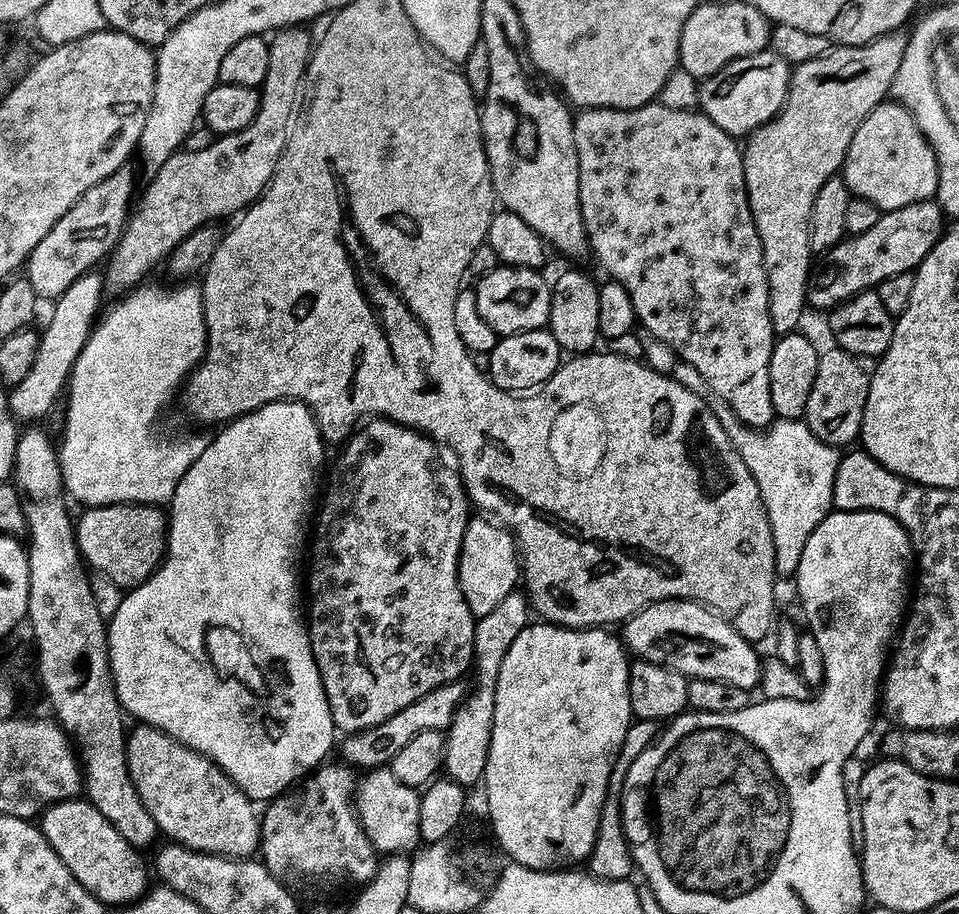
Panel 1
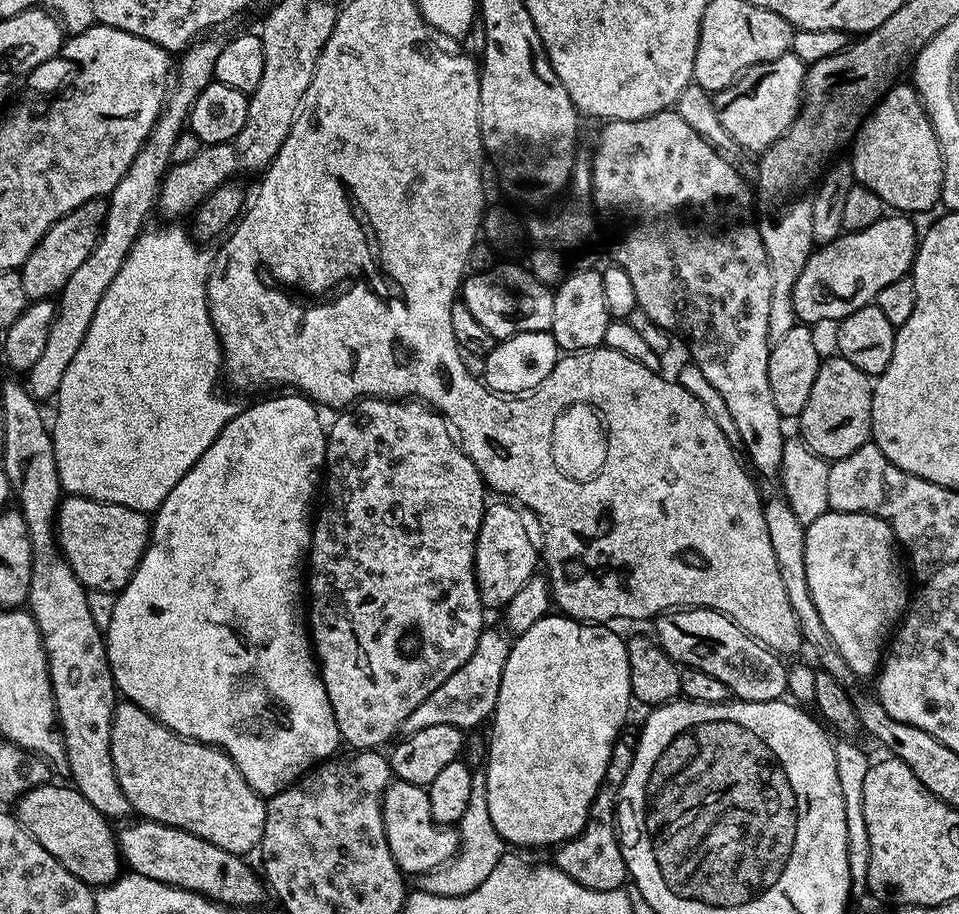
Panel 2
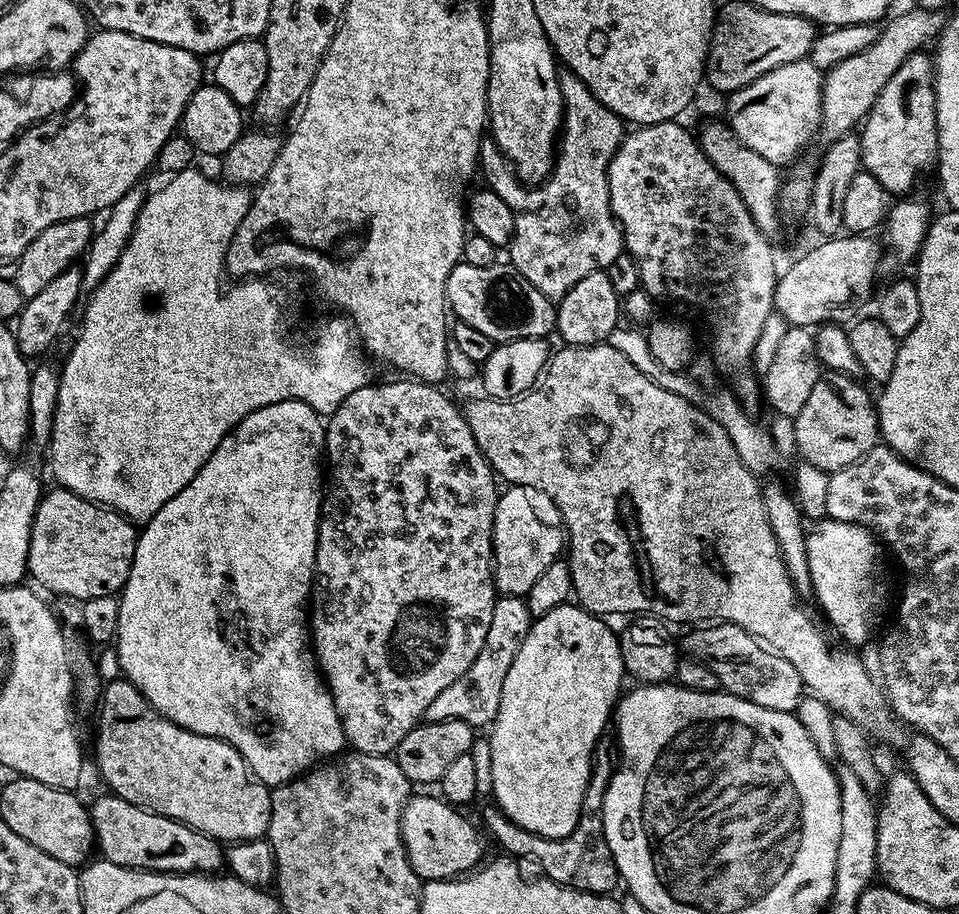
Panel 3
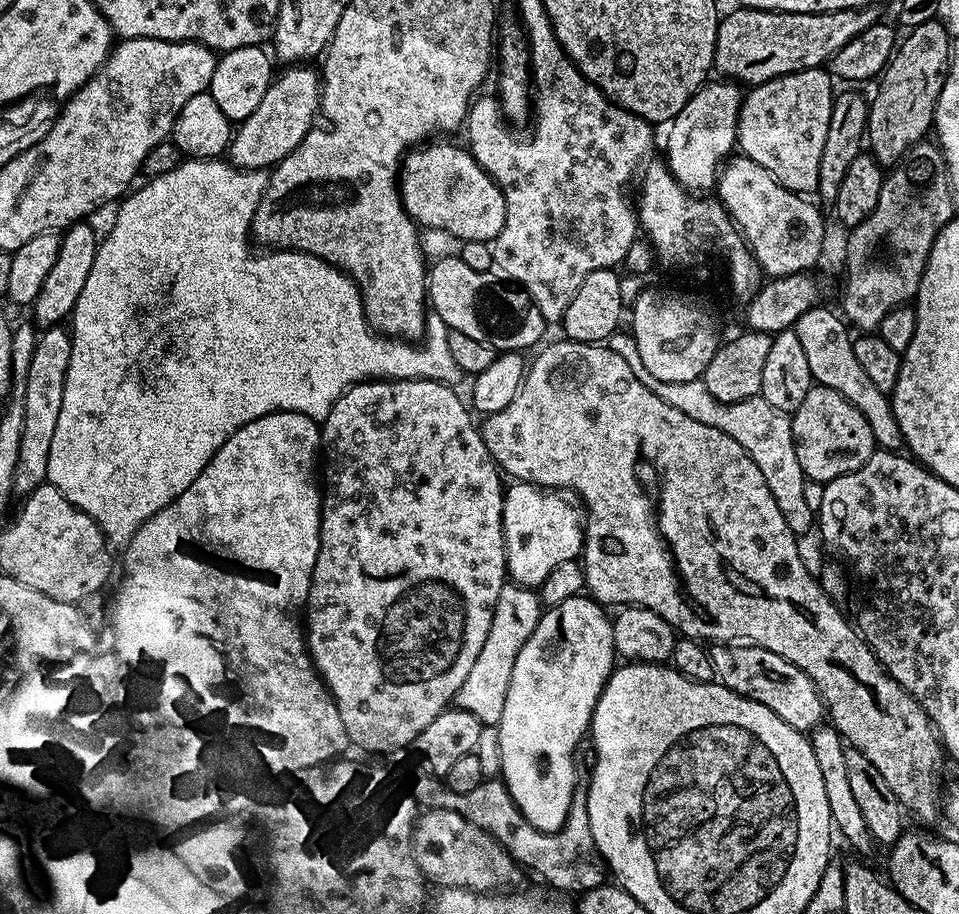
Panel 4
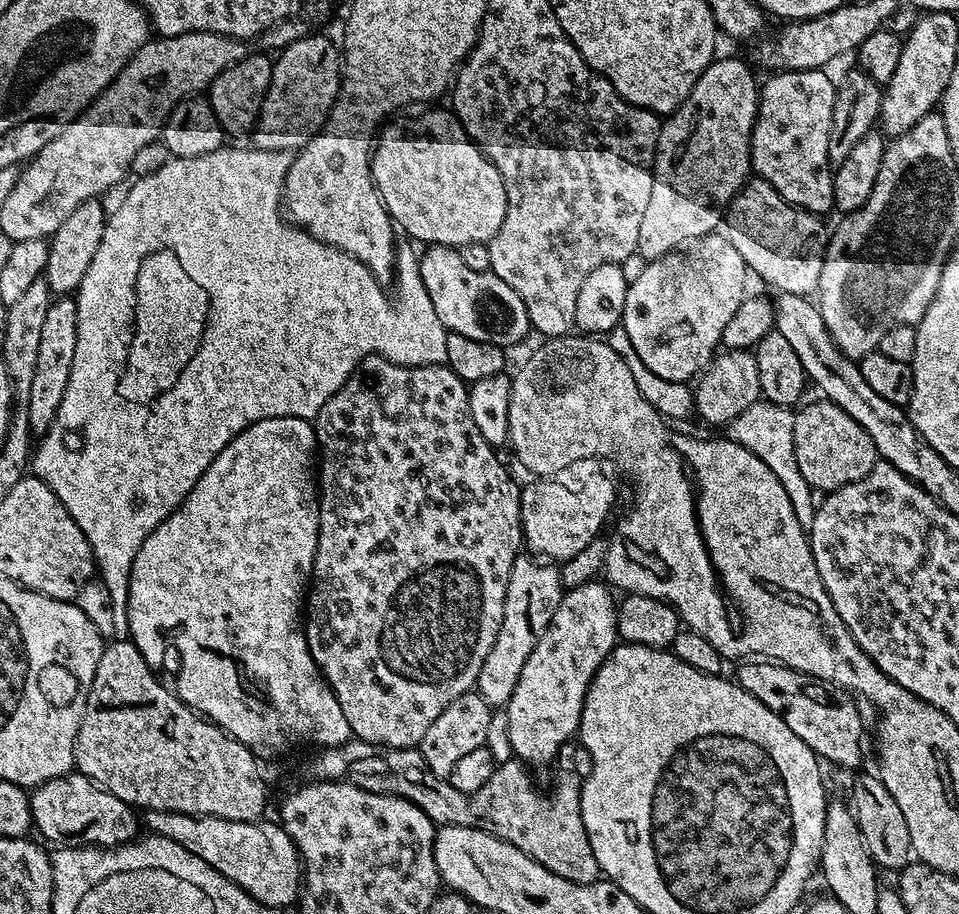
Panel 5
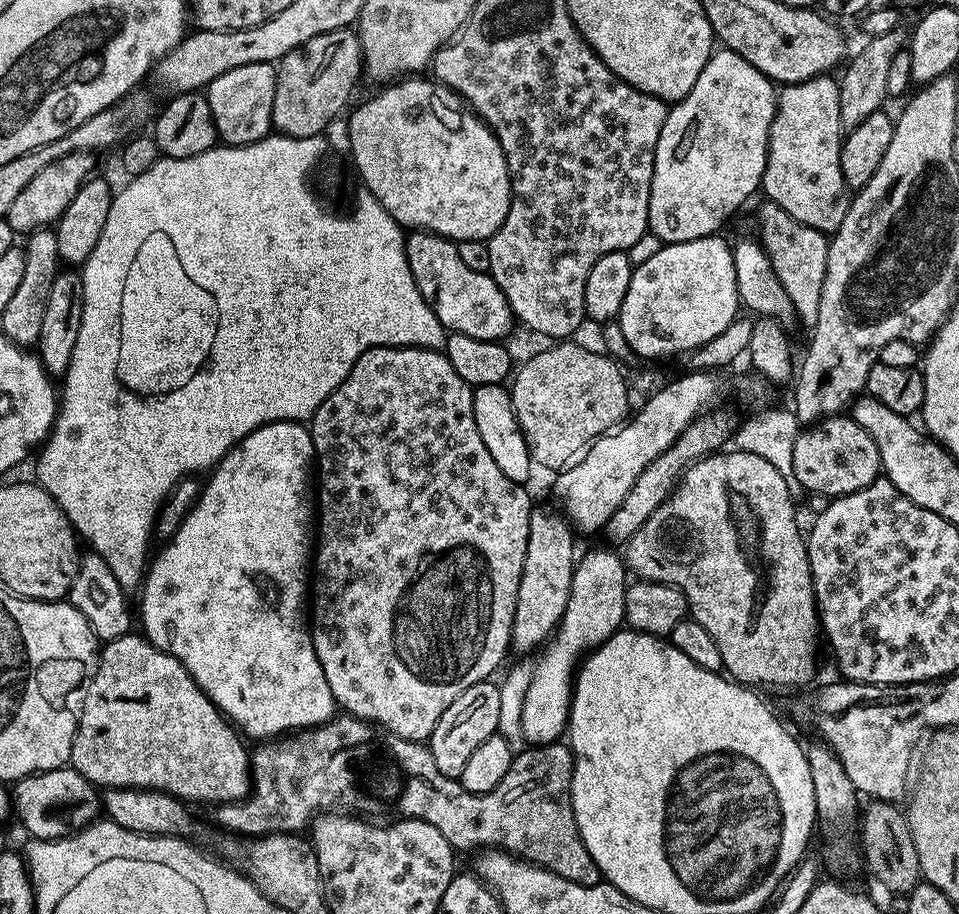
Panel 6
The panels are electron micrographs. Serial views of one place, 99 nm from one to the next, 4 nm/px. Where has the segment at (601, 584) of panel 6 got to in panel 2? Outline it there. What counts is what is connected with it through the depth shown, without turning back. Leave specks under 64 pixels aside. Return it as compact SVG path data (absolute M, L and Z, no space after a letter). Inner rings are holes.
M549 614L512 640L506 670L502 670L496 711L490 717L492 741L488 748L486 744L488 768L484 772L490 819L505 845L549 849L559 846L574 839L594 811L592 803L602 786L614 742L625 731L624 719L628 707L634 704L625 637L608 628L611 627L600 622Z

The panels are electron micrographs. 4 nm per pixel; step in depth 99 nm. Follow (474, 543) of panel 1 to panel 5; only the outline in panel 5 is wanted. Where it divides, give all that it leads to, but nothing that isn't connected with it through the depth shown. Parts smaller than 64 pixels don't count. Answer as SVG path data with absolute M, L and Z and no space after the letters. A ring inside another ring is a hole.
M596 476L588 480L584 488L575 492L564 484L559 484L556 478L536 478L533 484L524 484L520 489L520 525L524 531L523 543L529 553L540 558L547 558L552 562L563 562L574 558L581 550L586 550L590 542L594 542L601 535L604 523L612 512L612 503L616 500L616 488L604 476Z

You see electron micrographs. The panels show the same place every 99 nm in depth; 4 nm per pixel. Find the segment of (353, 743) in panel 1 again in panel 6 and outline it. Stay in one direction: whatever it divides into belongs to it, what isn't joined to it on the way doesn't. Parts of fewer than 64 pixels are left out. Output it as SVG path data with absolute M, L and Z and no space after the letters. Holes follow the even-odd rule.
M536 506L530 514L530 538L526 538L526 562L522 562L522 582L518 582L518 602L514 608L510 645L513 653L532 651L535 653L541 644L555 633L560 619L564 617L566 602L570 598L572 575L578 559L575 540L577 537L567 519L559 511L556 512Z

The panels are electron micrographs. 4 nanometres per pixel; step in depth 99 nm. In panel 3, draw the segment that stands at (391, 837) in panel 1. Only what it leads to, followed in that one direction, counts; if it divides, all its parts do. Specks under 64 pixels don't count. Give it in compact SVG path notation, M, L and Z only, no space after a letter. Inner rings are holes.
M436 794L413 795L405 804L400 818L400 833L410 866L421 881L460 878L471 873L481 863L480 855L484 852L480 845L481 833L478 828L476 833L475 826L460 812L463 811L459 807Z

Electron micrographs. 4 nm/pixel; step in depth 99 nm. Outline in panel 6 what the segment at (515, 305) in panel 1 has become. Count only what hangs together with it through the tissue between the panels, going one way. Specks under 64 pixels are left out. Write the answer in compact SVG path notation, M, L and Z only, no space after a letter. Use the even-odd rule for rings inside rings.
M409 231L404 249L422 298L426 298L430 310L434 310L445 330L449 333L470 334L470 338L483 340L505 339L504 335L514 325L514 317L510 302L506 302L506 294L502 294L498 282L494 282L489 273L469 270L462 262L456 244L434 232Z

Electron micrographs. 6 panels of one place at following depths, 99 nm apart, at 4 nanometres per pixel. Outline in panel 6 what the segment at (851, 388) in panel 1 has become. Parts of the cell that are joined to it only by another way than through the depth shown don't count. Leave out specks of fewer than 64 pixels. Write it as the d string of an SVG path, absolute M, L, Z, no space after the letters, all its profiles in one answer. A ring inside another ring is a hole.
M841 414L830 416L818 424L805 427L797 434L797 441L794 442L793 474L795 483L800 483L808 492L817 492L823 498L835 498L854 494L854 490L862 490L870 486L881 475L880 455L878 446L874 446L874 438L858 426L858 422L852 419L851 415Z

